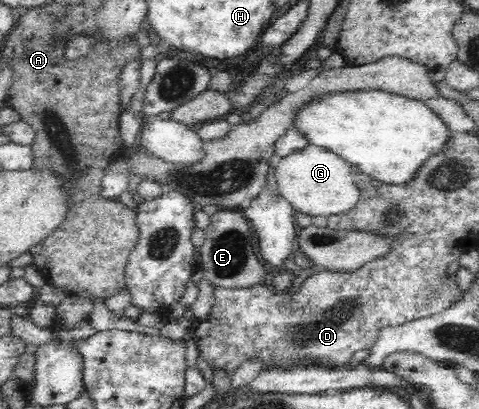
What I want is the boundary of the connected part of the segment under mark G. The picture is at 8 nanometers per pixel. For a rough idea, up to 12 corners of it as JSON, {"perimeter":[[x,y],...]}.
{"perimeter":[[310,145],[282,157],[282,199],[311,217],[360,200],[355,168]]}

